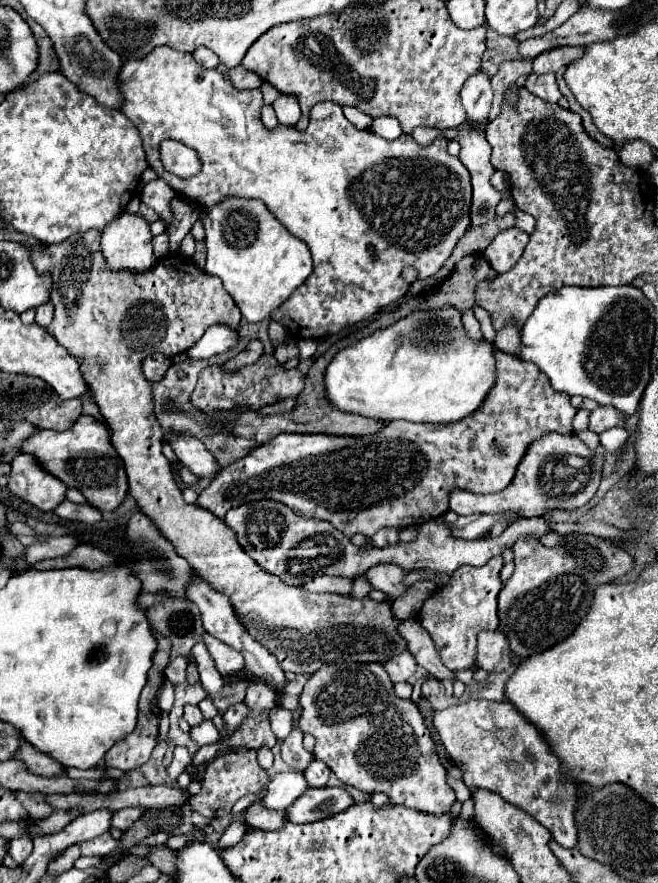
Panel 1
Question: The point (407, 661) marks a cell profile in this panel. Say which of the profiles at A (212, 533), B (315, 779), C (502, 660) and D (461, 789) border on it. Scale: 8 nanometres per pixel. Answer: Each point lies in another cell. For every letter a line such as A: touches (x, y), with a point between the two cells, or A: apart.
A: touches (394, 656)
B: apart
C: apart
D: apart

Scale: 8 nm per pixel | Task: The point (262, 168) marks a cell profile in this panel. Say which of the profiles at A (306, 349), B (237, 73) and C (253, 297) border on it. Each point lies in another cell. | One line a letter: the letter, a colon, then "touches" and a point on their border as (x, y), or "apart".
A: touches (308, 337)
B: touches (242, 89)
C: touches (287, 231)

